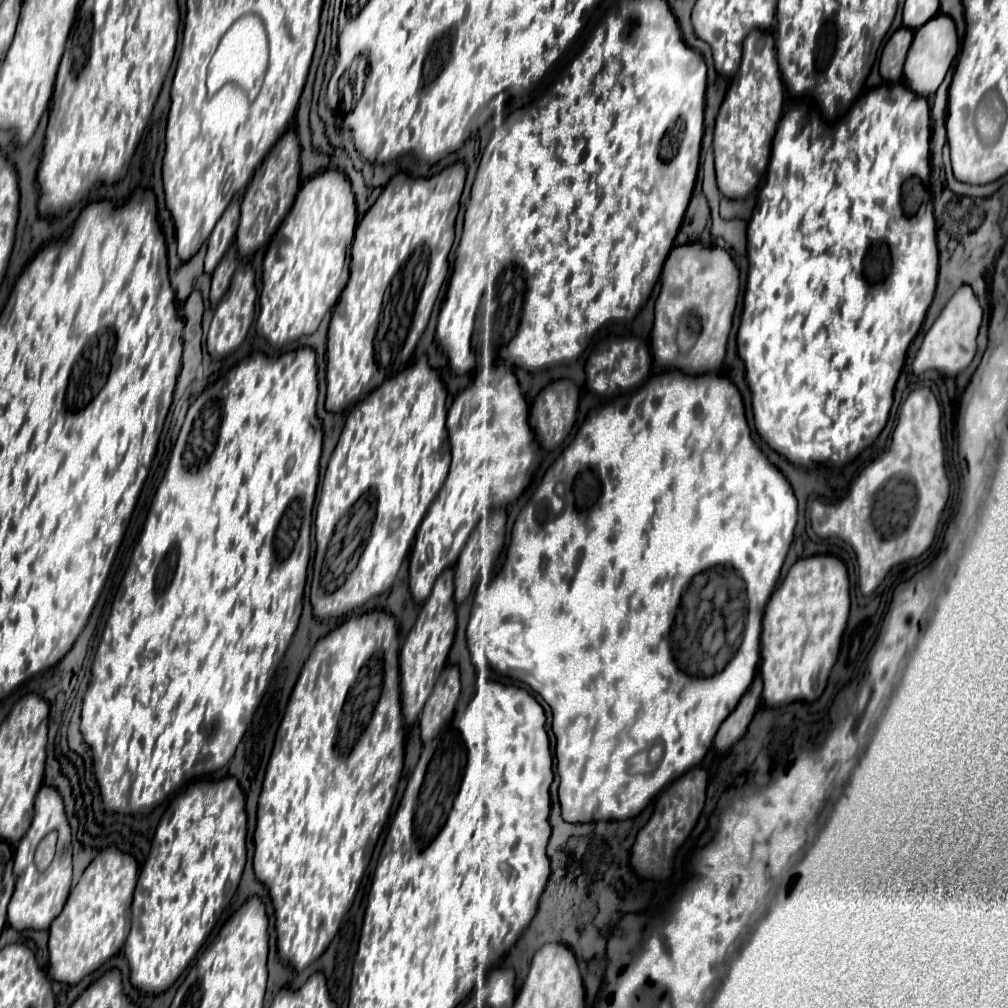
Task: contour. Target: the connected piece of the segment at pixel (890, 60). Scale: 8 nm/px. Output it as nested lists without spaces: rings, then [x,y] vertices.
[[[902,27],[884,45],[880,59],[880,75],[888,83],[900,83],[904,77],[904,57],[912,45],[912,31]]]

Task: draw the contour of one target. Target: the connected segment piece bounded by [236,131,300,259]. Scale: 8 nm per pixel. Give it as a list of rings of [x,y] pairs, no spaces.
[[[286,131],[286,135],[282,135],[276,147],[268,153],[268,157],[264,159],[264,163],[260,165],[260,169],[256,171],[252,183],[244,193],[242,217],[236,235],[240,259],[254,255],[262,245],[266,245],[272,239],[272,235],[288,215],[298,189],[300,189],[300,145],[296,133]]]

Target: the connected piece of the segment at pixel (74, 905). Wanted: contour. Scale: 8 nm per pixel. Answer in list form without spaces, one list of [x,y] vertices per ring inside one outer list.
[[[108,847],[90,863],[70,893],[64,911],[50,927],[50,975],[70,987],[78,985],[86,975],[100,969],[108,959],[120,953],[132,923],[132,893],[136,887],[138,863],[132,855]]]

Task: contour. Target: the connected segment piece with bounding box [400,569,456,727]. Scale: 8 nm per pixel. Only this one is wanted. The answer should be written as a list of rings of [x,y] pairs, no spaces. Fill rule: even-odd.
[[[446,569],[436,585],[428,601],[422,605],[420,615],[416,619],[416,625],[412,627],[410,635],[406,637],[406,643],[400,653],[400,691],[402,691],[402,713],[408,727],[412,727],[422,709],[428,701],[438,675],[442,673],[450,647],[454,643],[456,633],[456,603],[454,603],[454,569]]]

